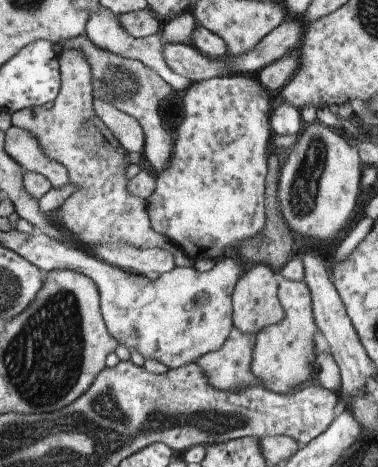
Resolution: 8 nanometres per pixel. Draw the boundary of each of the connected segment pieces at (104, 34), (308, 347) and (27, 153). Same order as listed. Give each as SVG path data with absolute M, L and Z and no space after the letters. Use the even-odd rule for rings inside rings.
M103 7L91 13L85 28L85 36L96 48L106 50L106 52L116 54L116 56L122 56L122 58L142 62L144 66L150 68L150 70L154 70L172 89L177 91L187 90L189 88L188 86L191 85L191 81L188 80L188 78L180 76L178 72L174 72L174 70L166 64L164 52L162 52L162 50L164 50L164 44L160 35L134 38L134 36L130 36L130 32L122 26L120 15L114 14L112 10Z
M279 278L277 296L284 308L284 318L257 333L252 352L252 374L260 378L266 391L286 394L312 378L317 358L314 348L317 327L313 318L311 291L304 281Z
M12 125L5 131L4 150L22 166L23 171L30 170L46 176L53 188L62 188L69 184L66 168L60 162L48 158L40 146L42 144L30 130Z

